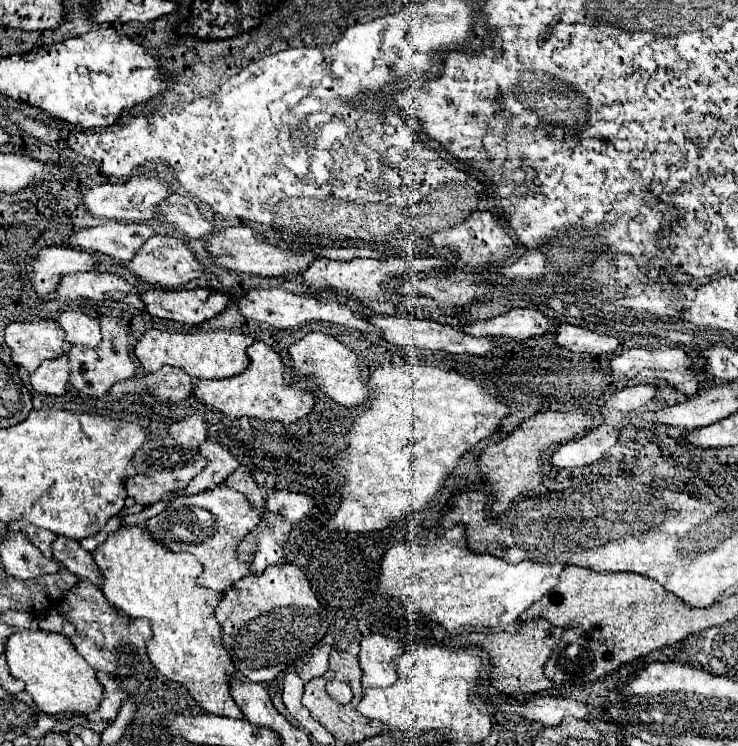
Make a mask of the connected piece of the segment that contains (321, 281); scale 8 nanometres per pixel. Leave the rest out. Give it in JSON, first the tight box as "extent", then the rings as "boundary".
{"extent":[303,258,439,315],"boundary":[[[353,258],[349,262],[329,262],[329,260],[317,260],[303,272],[303,282],[309,288],[309,292],[321,292],[325,286],[339,288],[343,292],[349,292],[357,300],[361,300],[365,306],[373,308],[376,314],[392,315],[395,313],[395,305],[390,298],[395,296],[395,286],[401,284],[407,270],[430,270],[437,266],[439,258],[389,258],[389,260],[371,260],[371,258]]]}

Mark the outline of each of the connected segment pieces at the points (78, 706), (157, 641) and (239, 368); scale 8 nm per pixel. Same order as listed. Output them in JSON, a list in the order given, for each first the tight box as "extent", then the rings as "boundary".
[{"extent":[5,630,103,714],"boundary":[[[19,630],[9,636],[5,644],[5,656],[11,674],[25,682],[25,692],[35,700],[41,712],[85,714],[99,706],[103,686],[97,682],[95,670],[63,634],[45,630]]]},{"extent":[93,526,243,718],"boundary":[[[121,526],[117,532],[109,534],[103,544],[97,546],[93,552],[93,560],[103,572],[103,594],[105,598],[123,610],[129,616],[135,618],[147,618],[151,622],[153,640],[147,644],[147,654],[153,666],[167,678],[181,682],[187,686],[189,694],[199,702],[199,706],[217,716],[229,716],[229,718],[243,718],[241,710],[233,702],[229,694],[229,676],[237,674],[221,638],[221,626],[215,618],[215,608],[223,600],[219,592],[203,588],[197,584],[197,576],[203,572],[203,566],[189,556],[187,552],[173,552],[167,550],[161,542],[155,542],[151,534],[147,534],[147,526]]]},{"extent":[135,330,253,378],"boundary":[[[147,330],[135,344],[135,356],[147,372],[155,372],[161,366],[179,366],[191,378],[229,378],[243,372],[249,366],[247,346],[253,344],[251,336],[239,332],[197,332],[179,334],[163,330]]]}]

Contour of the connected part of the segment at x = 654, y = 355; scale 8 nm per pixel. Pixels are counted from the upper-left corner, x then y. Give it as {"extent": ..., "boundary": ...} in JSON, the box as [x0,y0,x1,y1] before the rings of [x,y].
{"extent":[611,348,699,396],"boundary":[[[681,348],[623,350],[611,358],[611,368],[621,380],[657,376],[681,390],[685,396],[693,396],[699,390],[699,378],[689,366],[689,356]]]}

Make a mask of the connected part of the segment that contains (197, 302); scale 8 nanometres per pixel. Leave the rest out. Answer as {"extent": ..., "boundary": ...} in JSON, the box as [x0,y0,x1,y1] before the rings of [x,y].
{"extent":[141,288,231,324],"boundary":[[[213,288],[147,290],[141,298],[151,316],[185,324],[201,324],[221,314],[231,302],[227,294],[221,294]]]}

